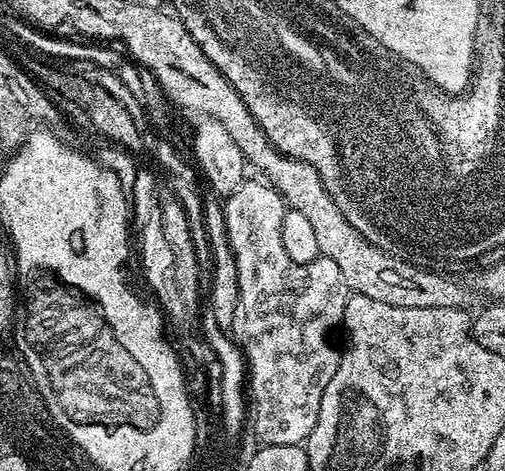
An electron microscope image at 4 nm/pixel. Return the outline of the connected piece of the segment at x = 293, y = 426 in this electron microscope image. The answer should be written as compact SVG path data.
M246 178L235 192L225 197L224 200L227 237L230 240L231 250L234 251L236 273L239 274L239 302L236 304L235 318L232 321L230 332L238 348L242 349L246 342L252 342L252 348L262 348L262 358L258 358L258 362L256 362L258 364L256 374L248 374L248 382L256 382L256 392L268 392L266 396L270 396L270 400L276 402L276 406L270 408L268 412L248 412L249 422L254 423L254 436L258 439L257 443L259 445L302 444L312 434L312 426L316 426L316 418L320 414L320 398L324 398L324 390L328 390L328 382L332 382L332 374L336 374L338 369L340 348L334 345L334 339L340 336L340 329L343 327L342 319L344 318L348 289L344 282L344 274L340 274L340 266L336 266L336 262L332 262L332 258L318 254L315 255L315 260L301 264L300 261L290 257L290 252L286 249L285 242L282 241L282 223L285 222L286 215L288 215L286 201L273 186L261 179L258 180Z

